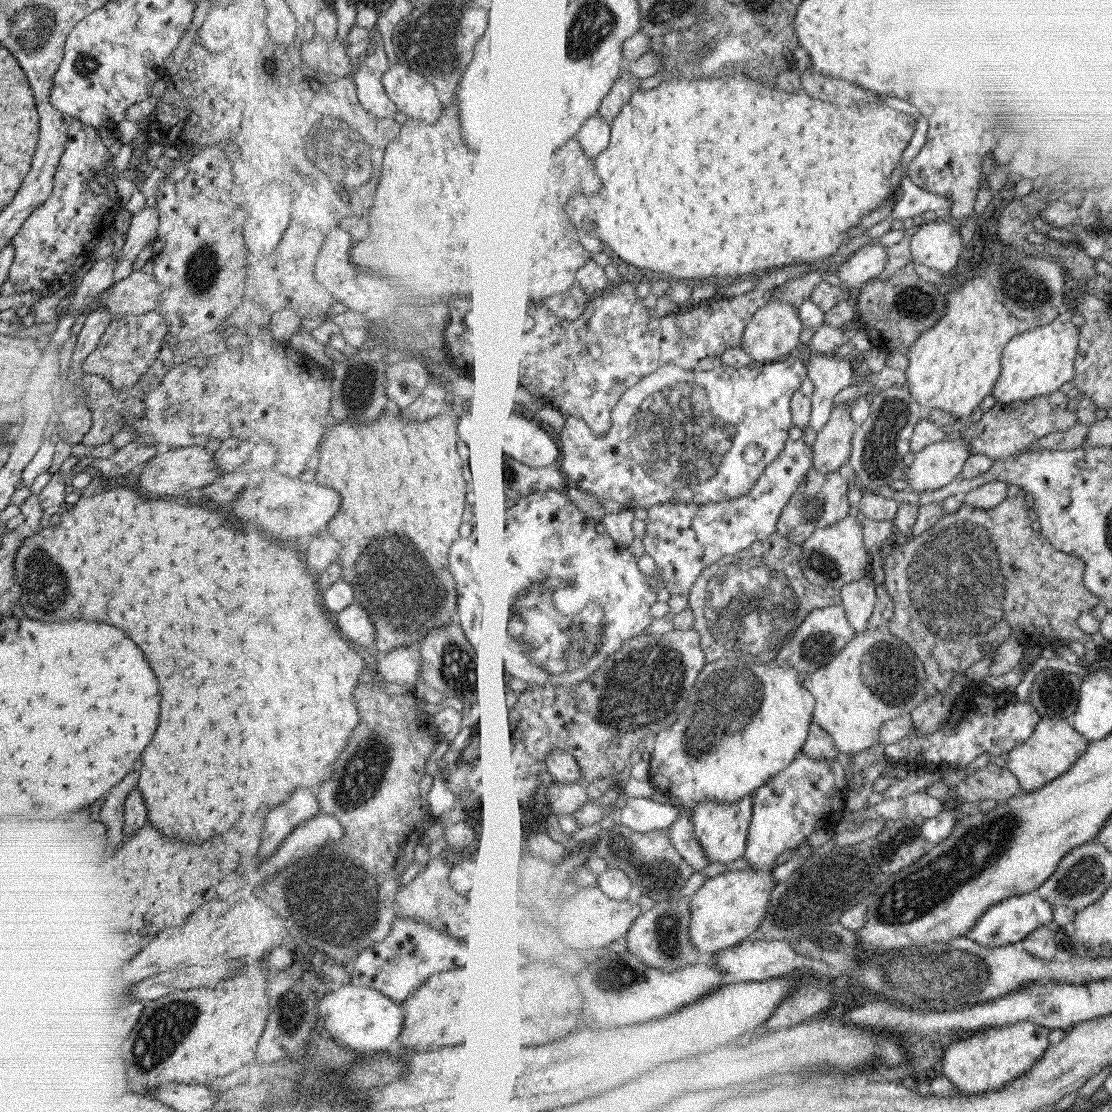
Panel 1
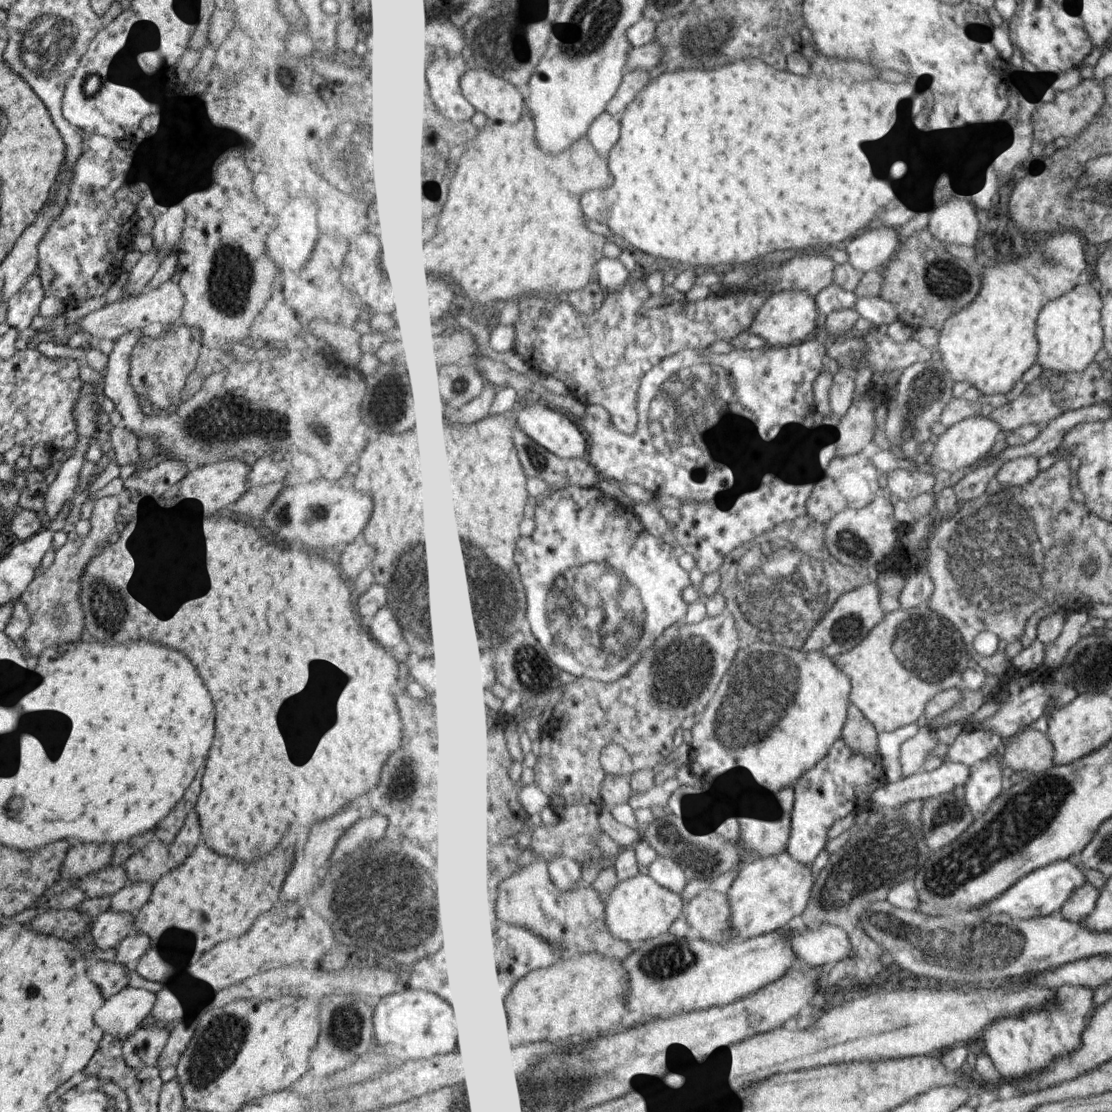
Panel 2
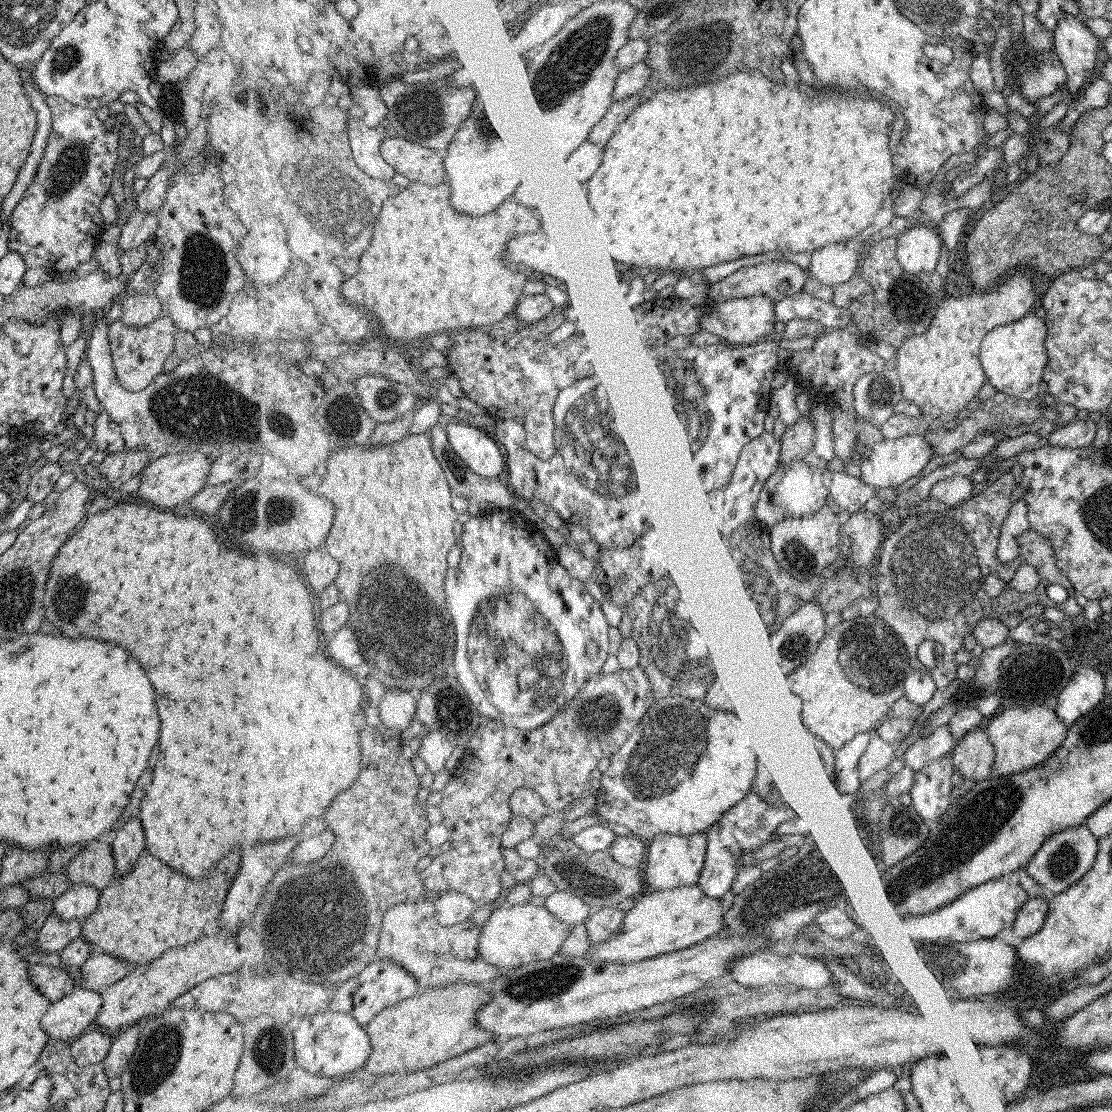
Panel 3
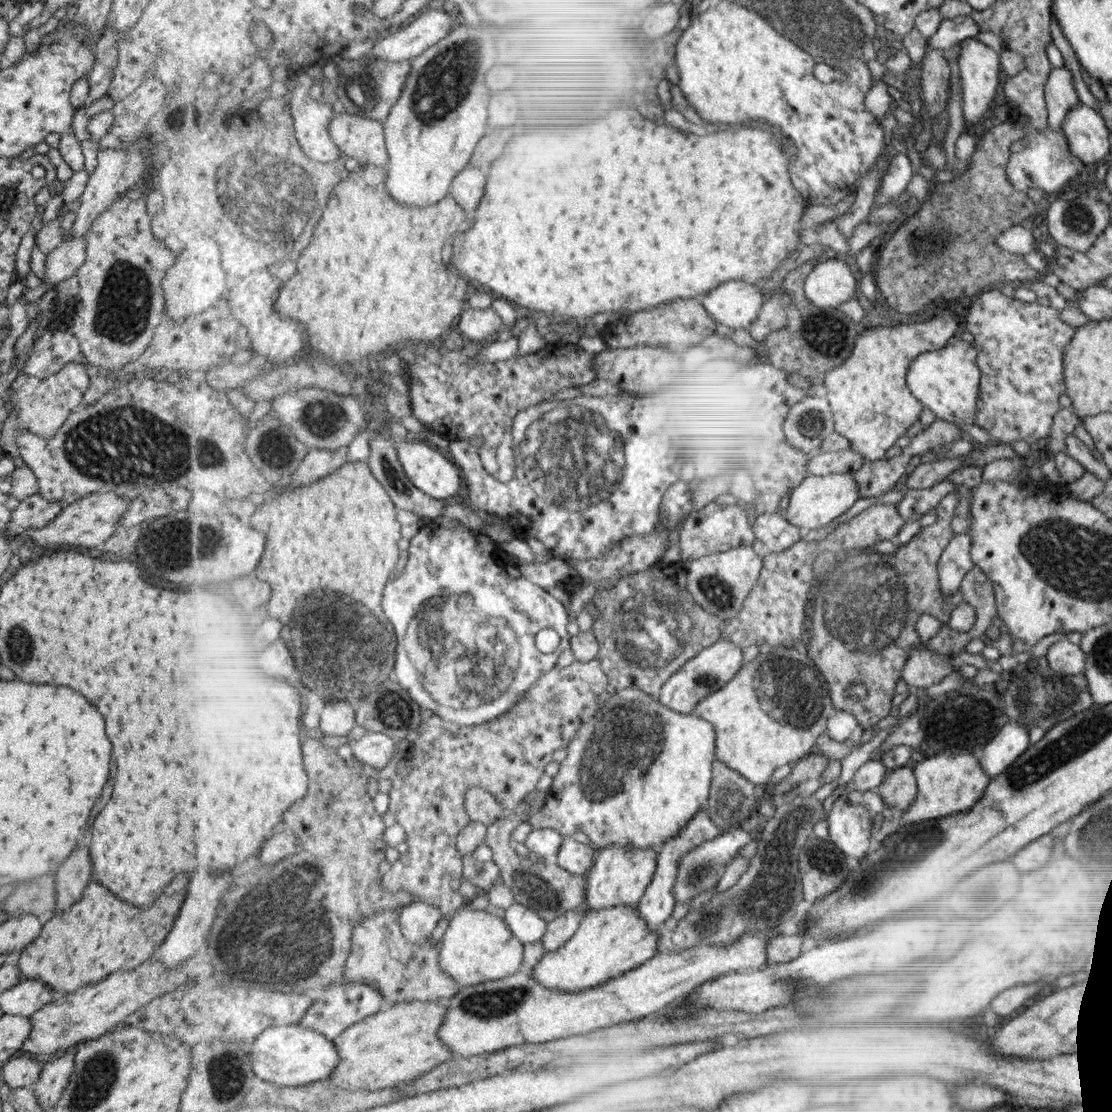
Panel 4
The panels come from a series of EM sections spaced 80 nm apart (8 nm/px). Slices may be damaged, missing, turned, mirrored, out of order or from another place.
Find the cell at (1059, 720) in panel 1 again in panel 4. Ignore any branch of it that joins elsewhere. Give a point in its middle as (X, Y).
(948, 783)

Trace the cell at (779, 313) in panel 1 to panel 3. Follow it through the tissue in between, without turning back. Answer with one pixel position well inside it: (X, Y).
(744, 322)

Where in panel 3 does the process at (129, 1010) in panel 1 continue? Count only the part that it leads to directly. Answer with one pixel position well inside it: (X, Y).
(121, 1048)

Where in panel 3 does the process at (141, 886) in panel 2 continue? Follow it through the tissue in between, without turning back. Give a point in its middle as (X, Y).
(79, 901)

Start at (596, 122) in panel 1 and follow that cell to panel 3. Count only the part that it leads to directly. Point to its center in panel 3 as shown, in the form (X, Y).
(585, 164)

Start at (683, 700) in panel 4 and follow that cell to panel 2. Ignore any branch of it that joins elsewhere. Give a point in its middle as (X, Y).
(858, 613)

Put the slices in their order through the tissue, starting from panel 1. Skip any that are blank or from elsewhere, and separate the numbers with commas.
1, 2, 3, 4

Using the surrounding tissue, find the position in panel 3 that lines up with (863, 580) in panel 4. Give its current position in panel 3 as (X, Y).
(928, 543)

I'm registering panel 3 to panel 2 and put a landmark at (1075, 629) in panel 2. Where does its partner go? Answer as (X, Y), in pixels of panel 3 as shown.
(1018, 636)

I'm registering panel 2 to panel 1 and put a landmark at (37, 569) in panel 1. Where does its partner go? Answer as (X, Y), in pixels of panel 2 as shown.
(94, 585)

